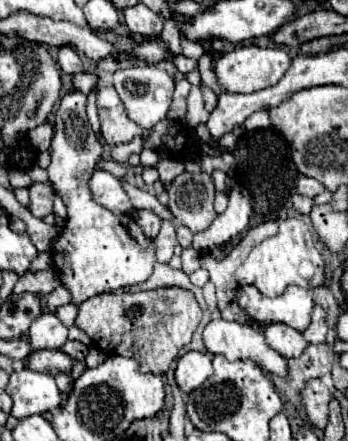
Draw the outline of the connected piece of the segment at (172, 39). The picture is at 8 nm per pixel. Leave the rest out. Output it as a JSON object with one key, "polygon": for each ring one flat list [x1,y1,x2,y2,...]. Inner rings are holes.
{"polygon":[[167,19,167,21,165,21,163,31,161,31,159,37,165,41,165,45,169,47,171,55,181,53,181,45,179,45,179,29,177,29,177,23,175,23,173,19]]}

